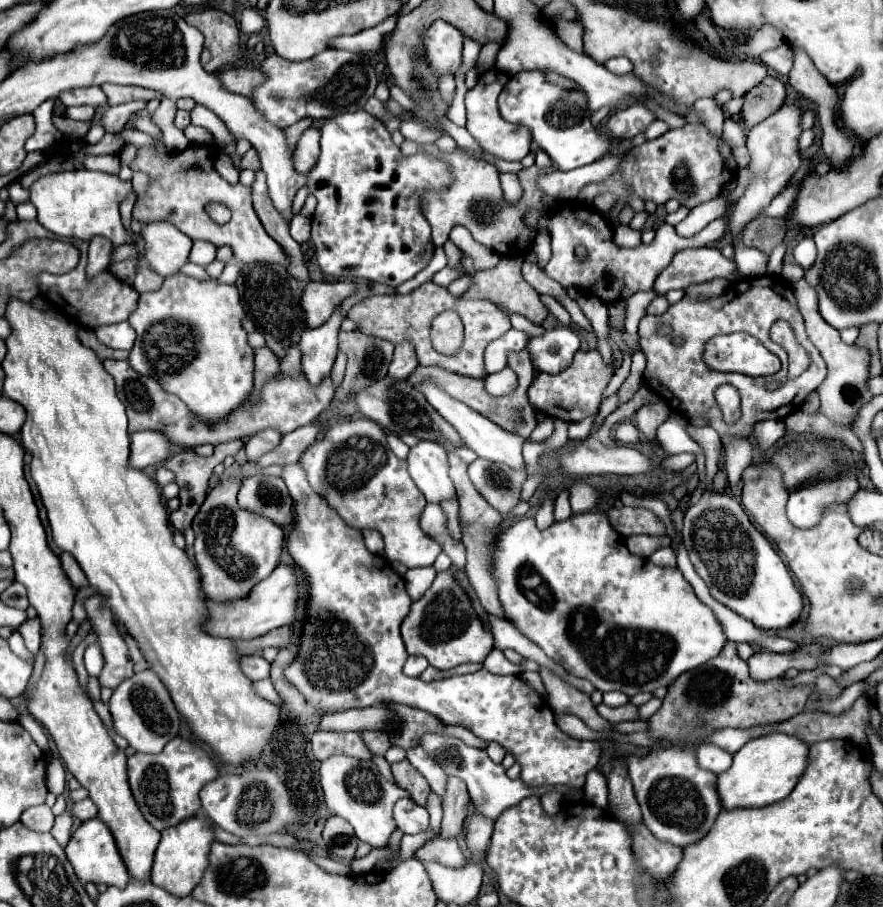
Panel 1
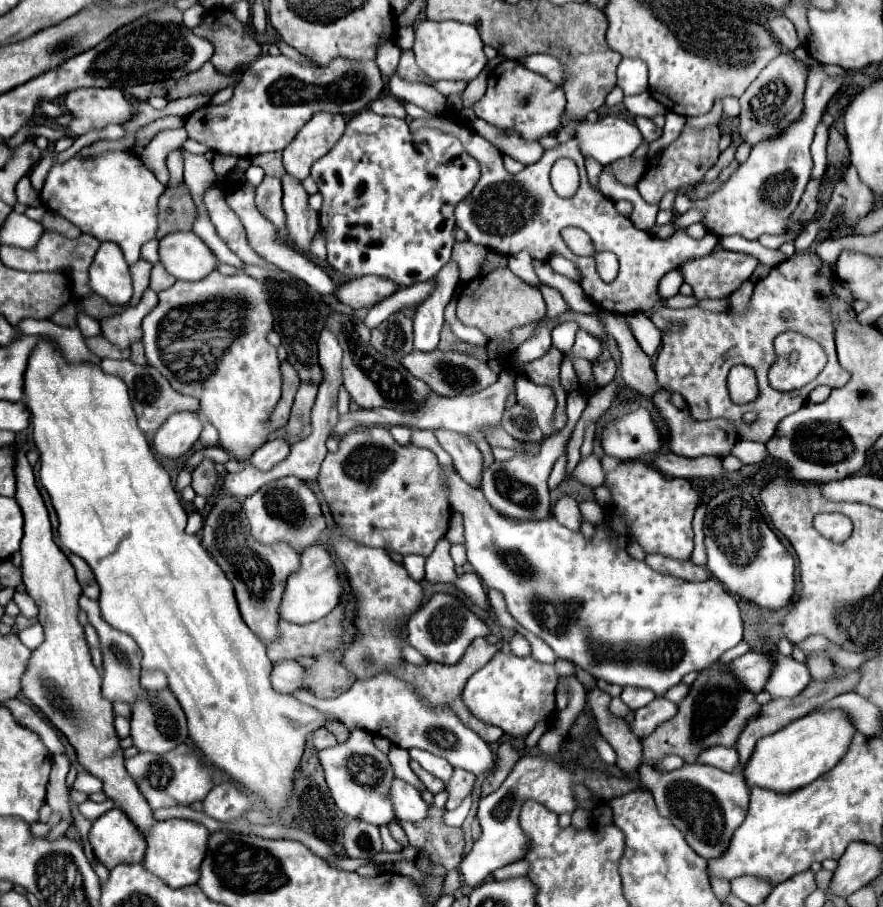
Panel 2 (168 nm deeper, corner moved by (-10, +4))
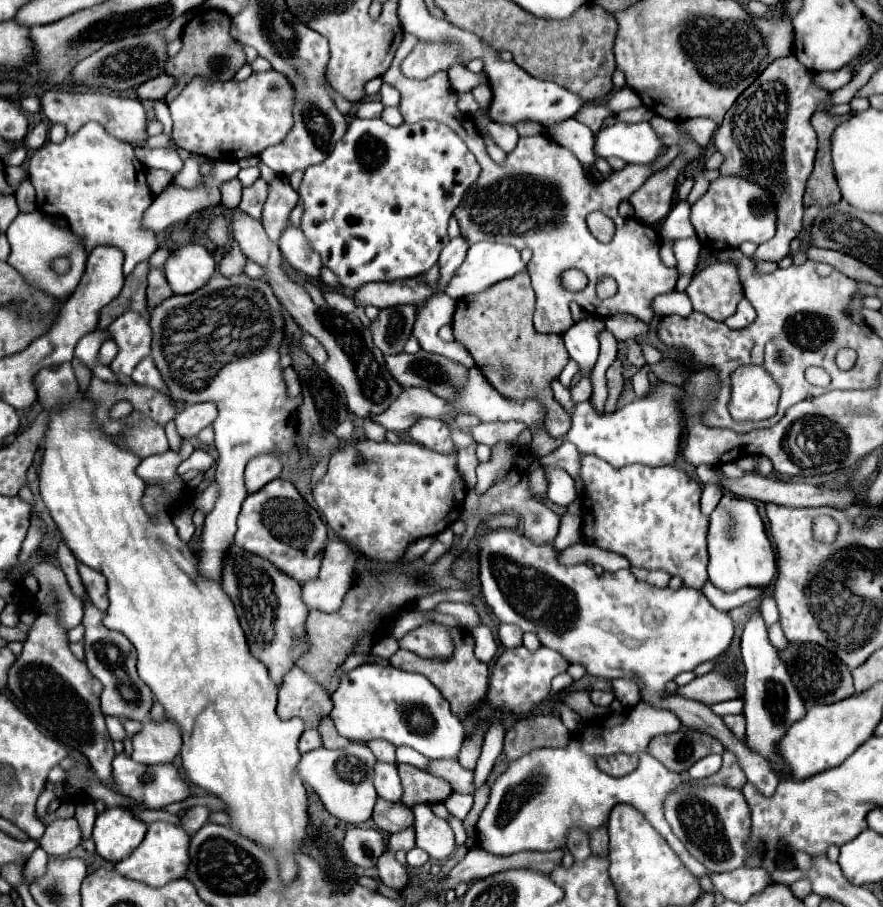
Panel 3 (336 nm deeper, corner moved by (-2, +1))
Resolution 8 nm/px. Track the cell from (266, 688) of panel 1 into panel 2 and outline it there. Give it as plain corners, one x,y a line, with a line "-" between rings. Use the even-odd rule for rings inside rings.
380,673
364,681
356,679
350,689
332,699
320,699
308,689
304,689
304,693
296,693
296,699
312,705
322,713
332,713
350,731
364,729
372,735
388,737
394,745
400,745
402,749
424,749
432,755
444,757
452,767
466,769
474,775
482,775
490,771
490,767
494,767
494,753
490,751
488,743
482,741
472,729
462,725
462,721
448,705
428,703
416,693
416,687
412,683
402,681
392,673

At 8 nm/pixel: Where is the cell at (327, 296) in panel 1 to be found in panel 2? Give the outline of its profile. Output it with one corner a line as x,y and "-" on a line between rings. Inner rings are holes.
360,277
360,279
352,279
348,283
344,283
336,297
352,307
352,309
362,309
362,307
372,307
378,301
390,297
392,293
396,293
398,289
402,289
398,283
386,279
386,277

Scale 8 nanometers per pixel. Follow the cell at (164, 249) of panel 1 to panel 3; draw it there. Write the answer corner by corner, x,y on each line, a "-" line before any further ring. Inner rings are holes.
188,242
170,252
164,274
174,294
190,294
202,288
216,270
214,256
196,242

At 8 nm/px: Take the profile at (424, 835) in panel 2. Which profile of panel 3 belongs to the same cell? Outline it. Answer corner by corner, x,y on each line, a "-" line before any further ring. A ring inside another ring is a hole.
378,798
378,802
376,802
372,820
376,822
376,826
380,830
384,830
388,834
402,832
406,828
412,828
412,824
414,824
414,816
408,806
404,806
402,802
394,804
394,802
388,802
382,798

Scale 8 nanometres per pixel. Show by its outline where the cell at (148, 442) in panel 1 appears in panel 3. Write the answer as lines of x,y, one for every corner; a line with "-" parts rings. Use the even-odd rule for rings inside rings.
212,402
190,404
180,414
176,414
174,418
176,432
180,434
180,438
194,438
200,430
210,426
216,416
218,416
218,410

